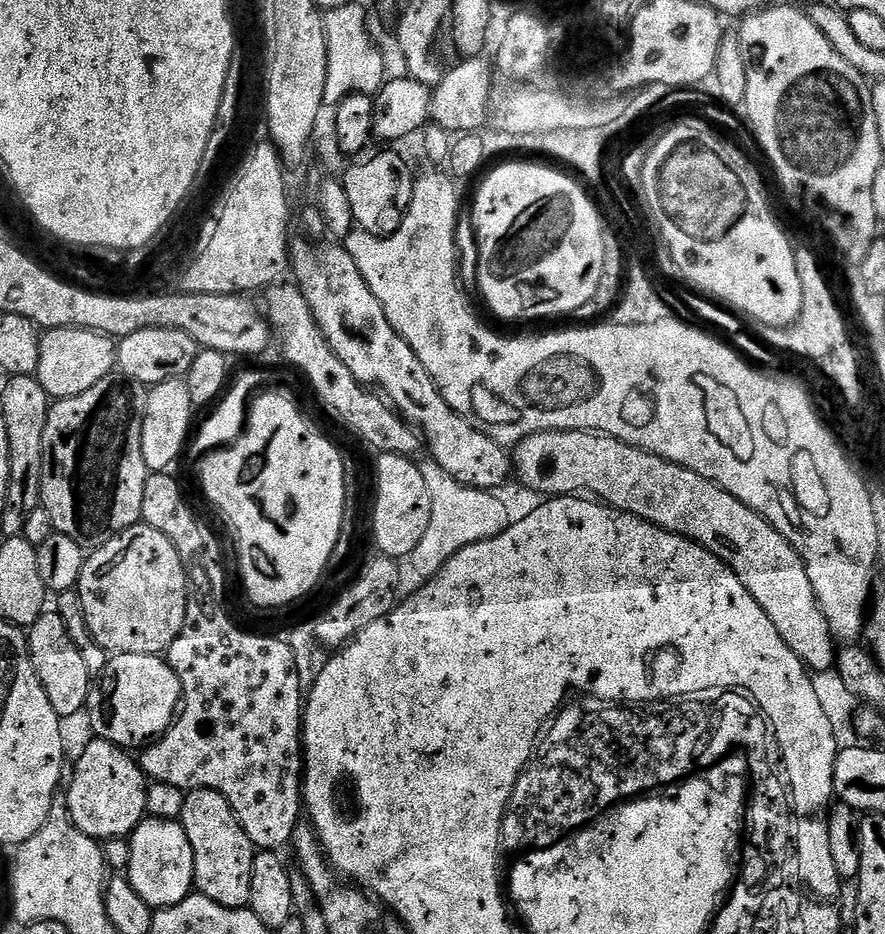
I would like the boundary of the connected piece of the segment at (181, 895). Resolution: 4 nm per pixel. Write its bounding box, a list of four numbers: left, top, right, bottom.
[126,818,194,908]

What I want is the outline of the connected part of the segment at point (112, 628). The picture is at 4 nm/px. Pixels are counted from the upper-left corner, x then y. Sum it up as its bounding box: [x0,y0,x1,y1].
[78,522,188,656]

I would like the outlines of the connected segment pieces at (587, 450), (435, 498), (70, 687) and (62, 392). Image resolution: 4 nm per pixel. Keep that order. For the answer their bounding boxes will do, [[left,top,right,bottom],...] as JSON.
[[514,431,838,673],[410,458,510,578],[26,610,94,717],[34,328,118,401]]

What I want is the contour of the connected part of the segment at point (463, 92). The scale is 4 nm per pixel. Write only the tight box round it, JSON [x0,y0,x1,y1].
[372,57,494,140]

